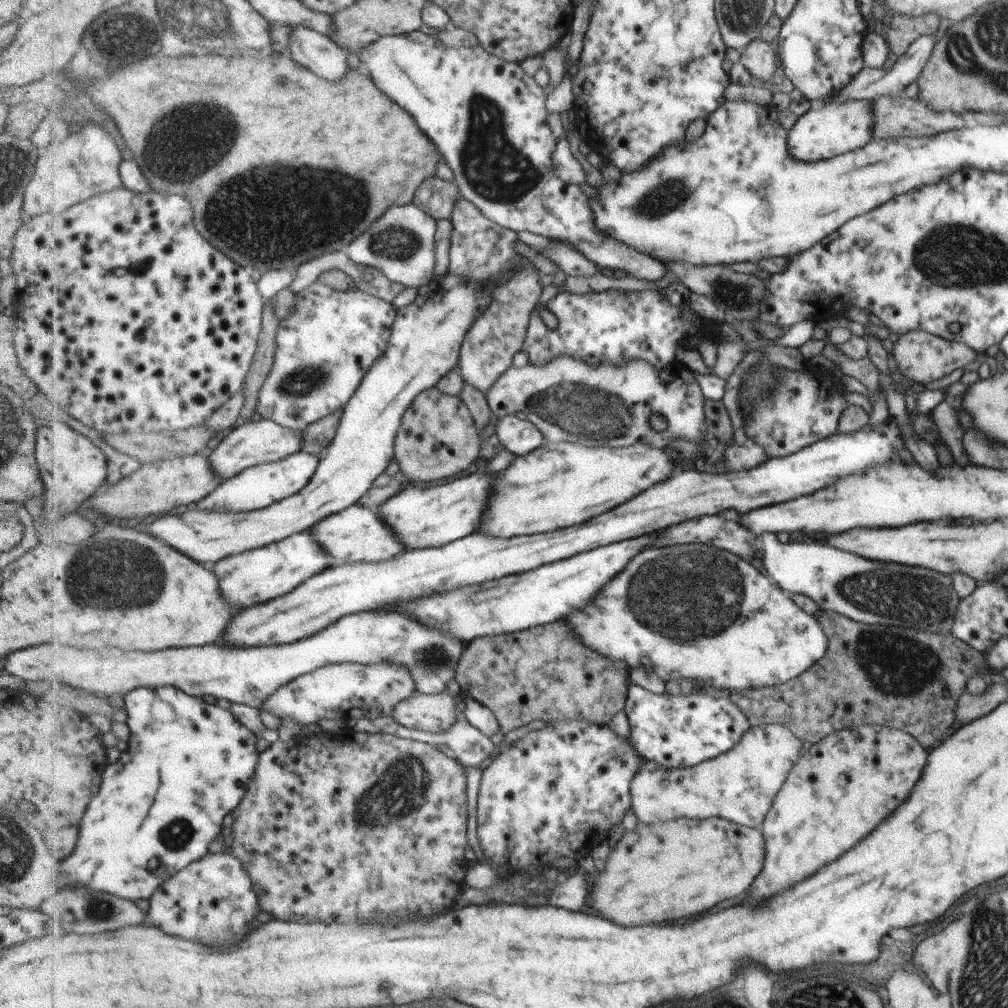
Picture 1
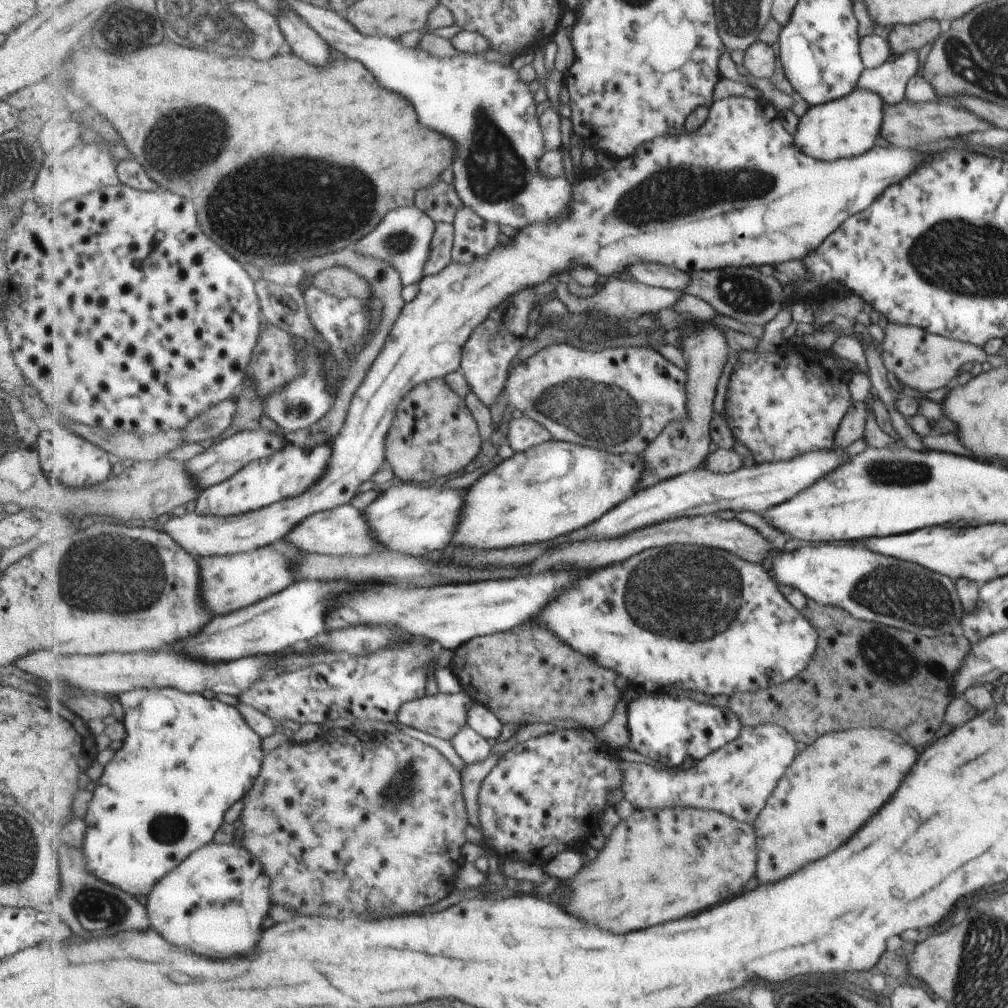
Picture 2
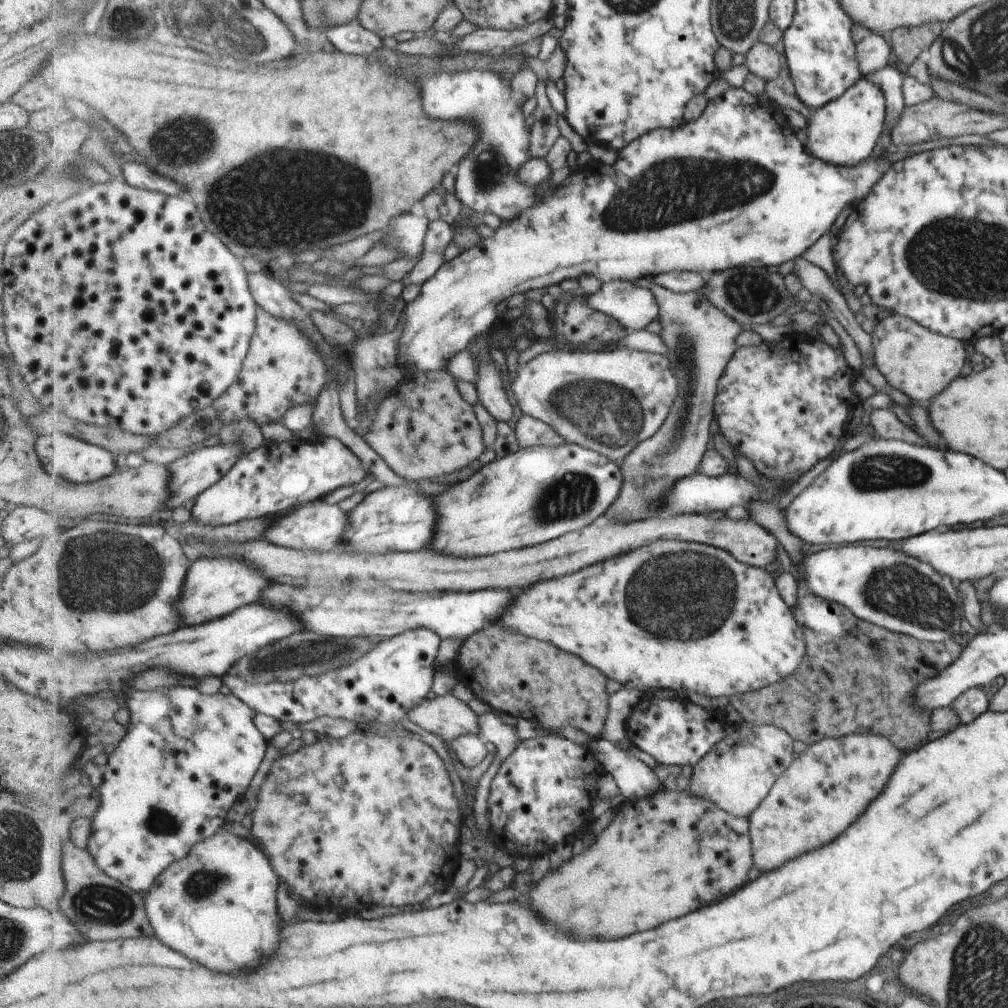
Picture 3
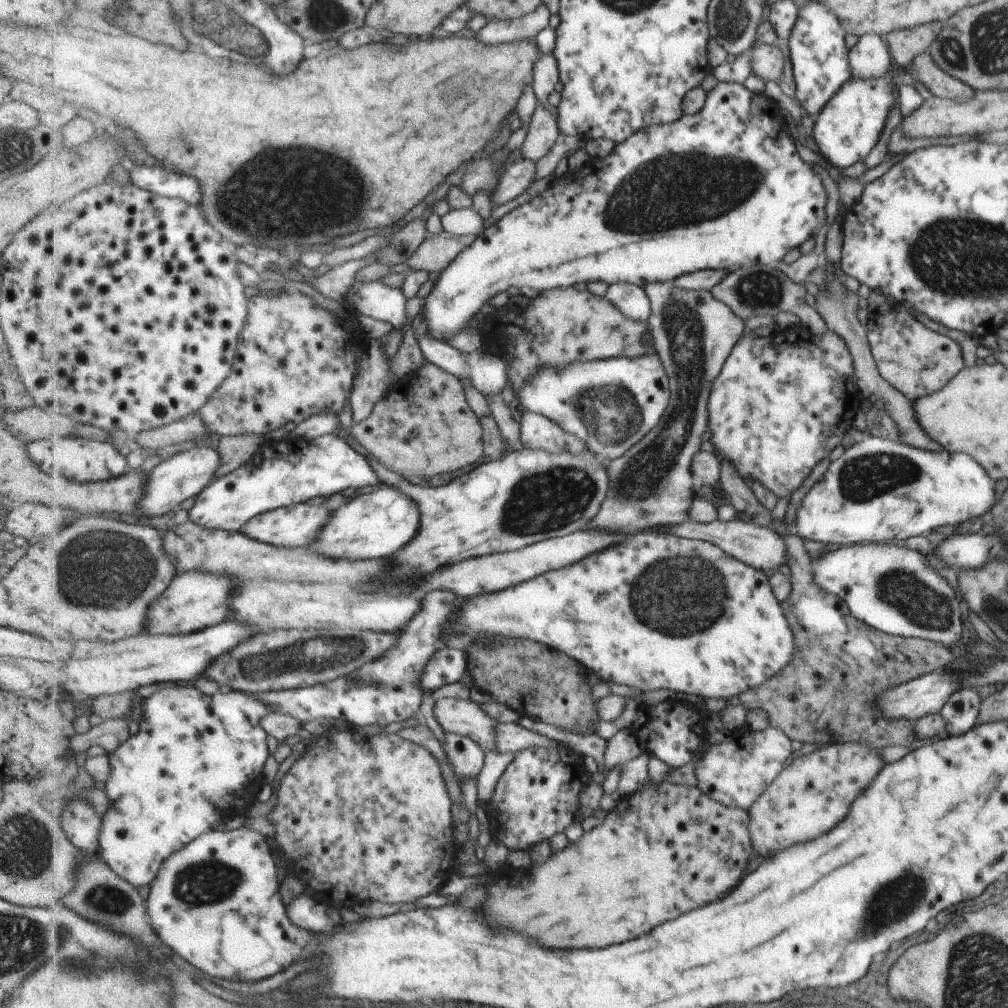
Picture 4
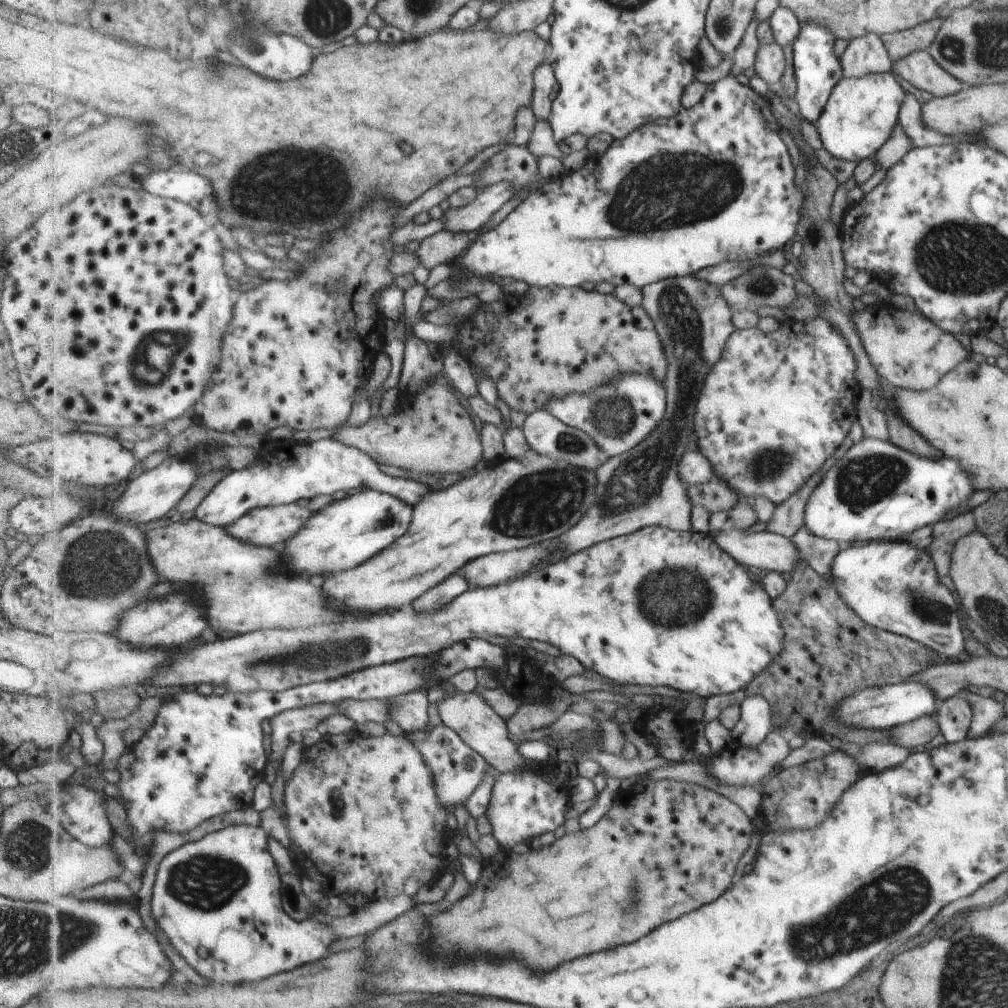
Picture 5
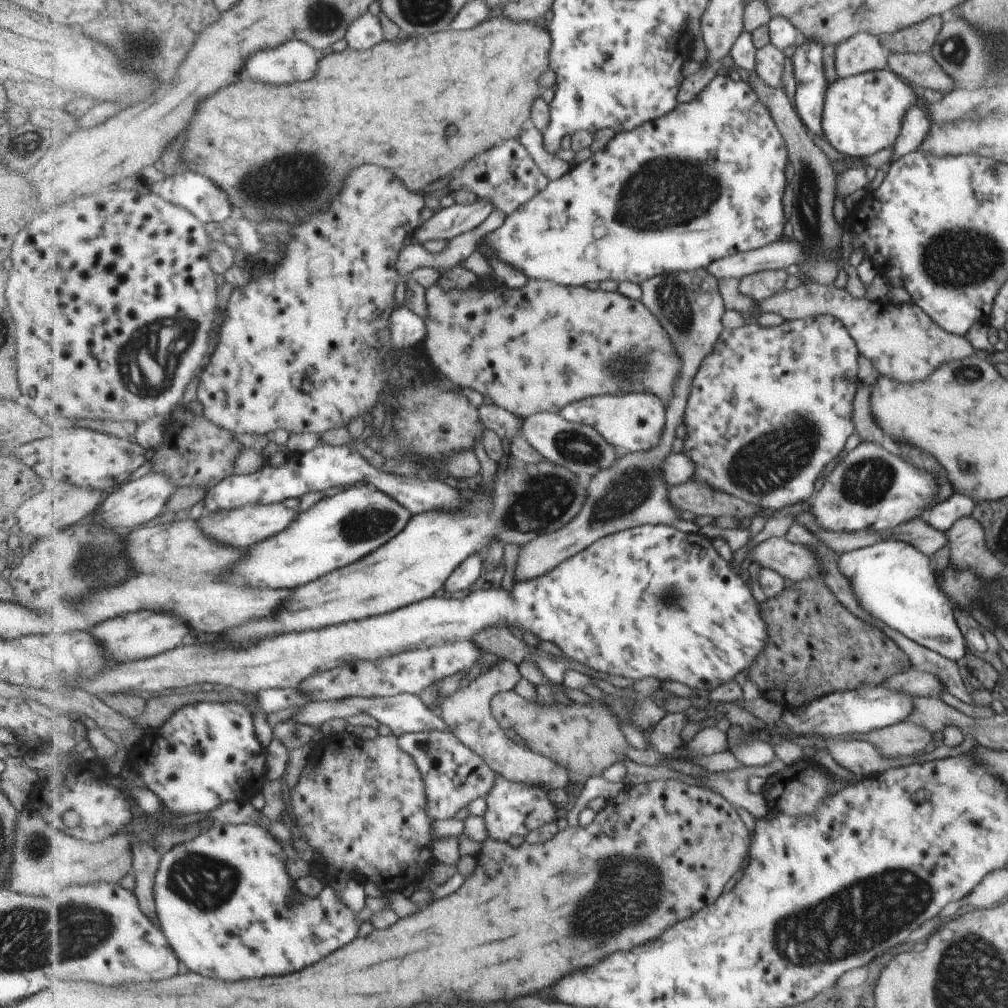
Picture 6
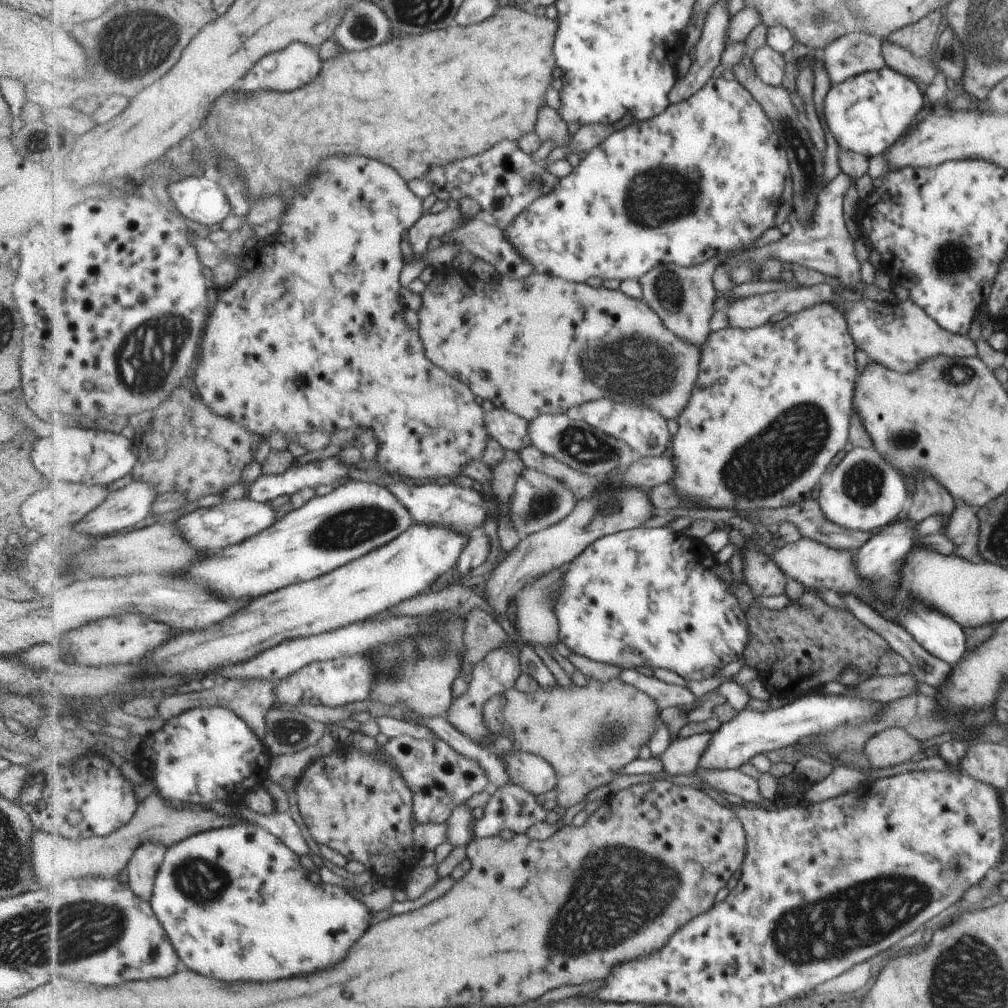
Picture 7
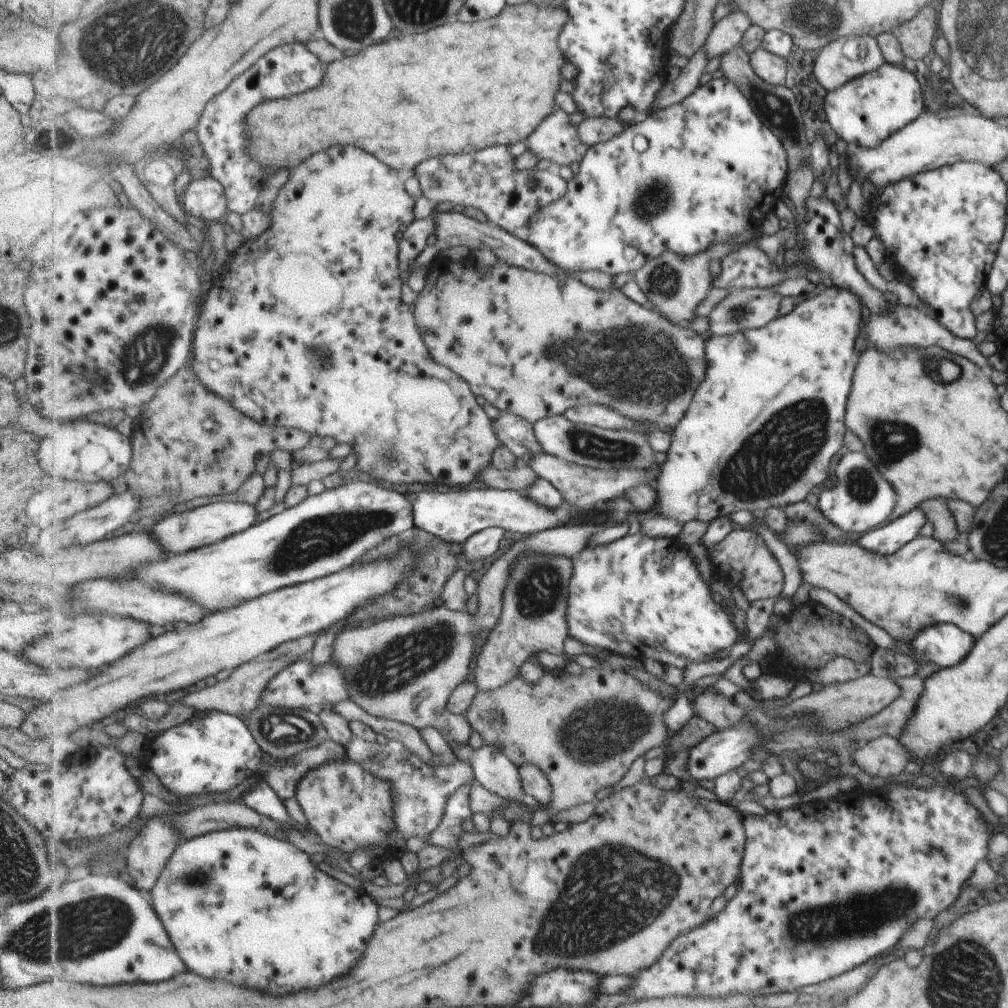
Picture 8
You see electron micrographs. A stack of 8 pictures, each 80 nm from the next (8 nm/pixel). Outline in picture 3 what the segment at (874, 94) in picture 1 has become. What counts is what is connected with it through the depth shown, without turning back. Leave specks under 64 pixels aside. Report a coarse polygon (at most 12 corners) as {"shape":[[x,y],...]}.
{"shape":[[887,64],[865,76],[883,93],[886,129],[891,131],[903,110],[903,73]]}

